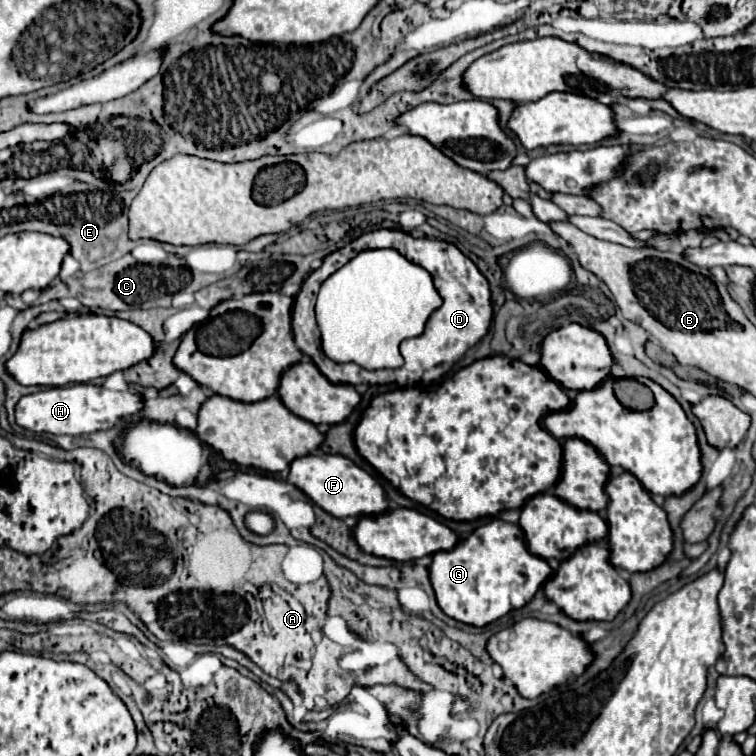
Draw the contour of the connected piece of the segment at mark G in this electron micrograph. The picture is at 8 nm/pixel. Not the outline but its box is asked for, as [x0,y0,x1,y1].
[429,520,553,626]

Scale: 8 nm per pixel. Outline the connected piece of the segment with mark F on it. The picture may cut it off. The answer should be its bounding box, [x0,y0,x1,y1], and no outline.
[289,454,389,518]

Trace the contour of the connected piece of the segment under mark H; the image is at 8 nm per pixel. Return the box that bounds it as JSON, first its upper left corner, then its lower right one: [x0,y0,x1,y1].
[15,384,145,436]

